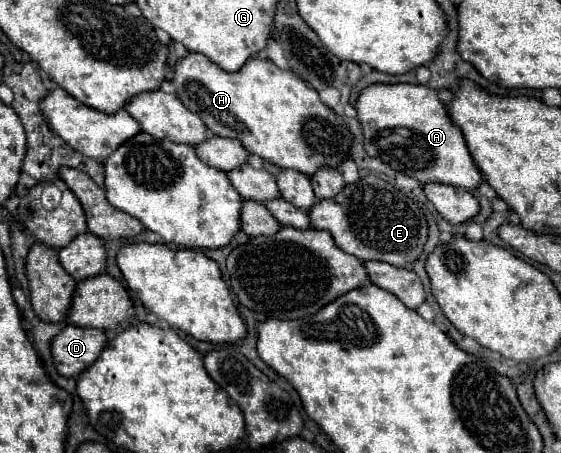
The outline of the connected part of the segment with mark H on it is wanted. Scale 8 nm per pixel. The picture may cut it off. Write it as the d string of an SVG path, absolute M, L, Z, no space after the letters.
M188 53L188 57L176 63L172 83L176 85L178 97L184 101L184 105L194 113L204 115L202 119L214 135L240 139L250 153L282 169L296 169L304 175L314 175L320 167L326 165L336 169L342 161L350 157L350 147L354 137L350 131L346 131L342 119L326 103L322 103L316 89L308 87L292 71L276 67L270 59L254 57L252 61L246 61L242 69L228 73L216 63L208 61L208 57L200 53Z

